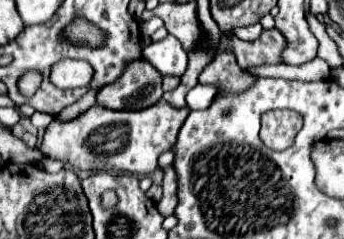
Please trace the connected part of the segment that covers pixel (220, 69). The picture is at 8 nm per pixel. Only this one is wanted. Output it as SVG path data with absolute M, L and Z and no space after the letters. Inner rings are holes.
M227 50L219 52L197 80L199 84L219 84L219 92L241 92L255 82L255 76L243 72L231 50Z

